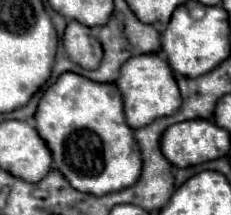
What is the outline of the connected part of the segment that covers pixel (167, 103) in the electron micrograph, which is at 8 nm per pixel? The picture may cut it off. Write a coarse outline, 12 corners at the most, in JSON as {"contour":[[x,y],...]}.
{"contour":[[158,54],[130,58],[116,80],[128,126],[148,126],[182,104]]}

